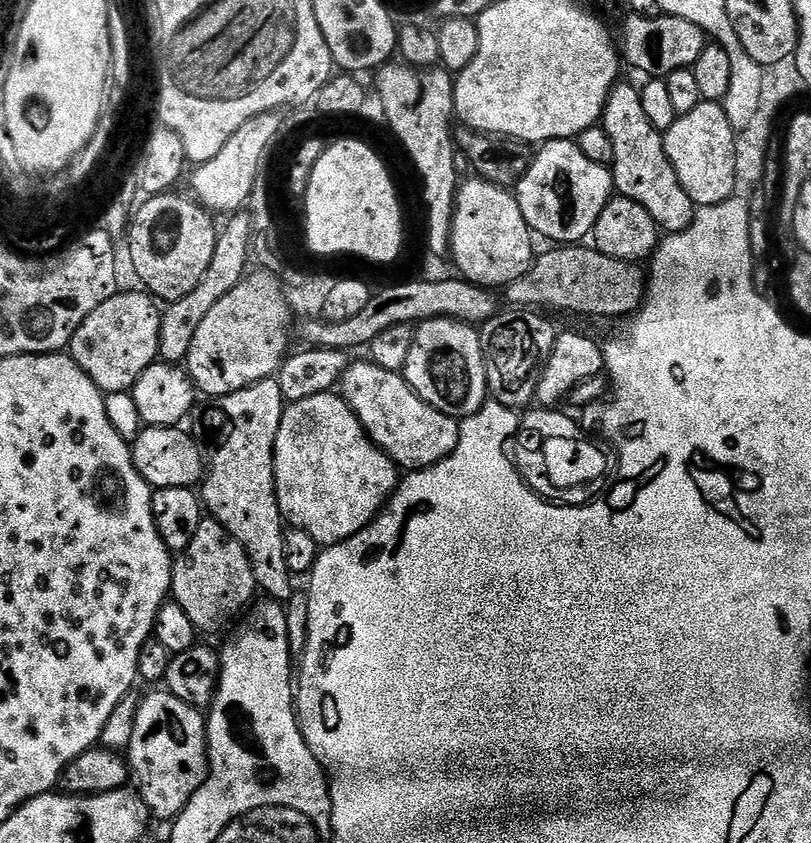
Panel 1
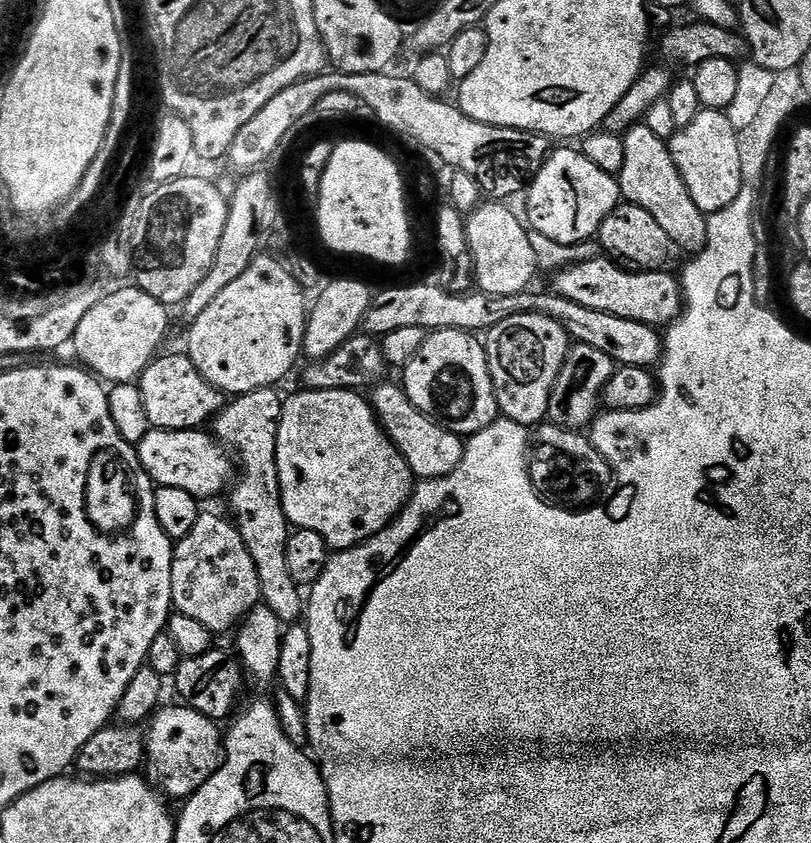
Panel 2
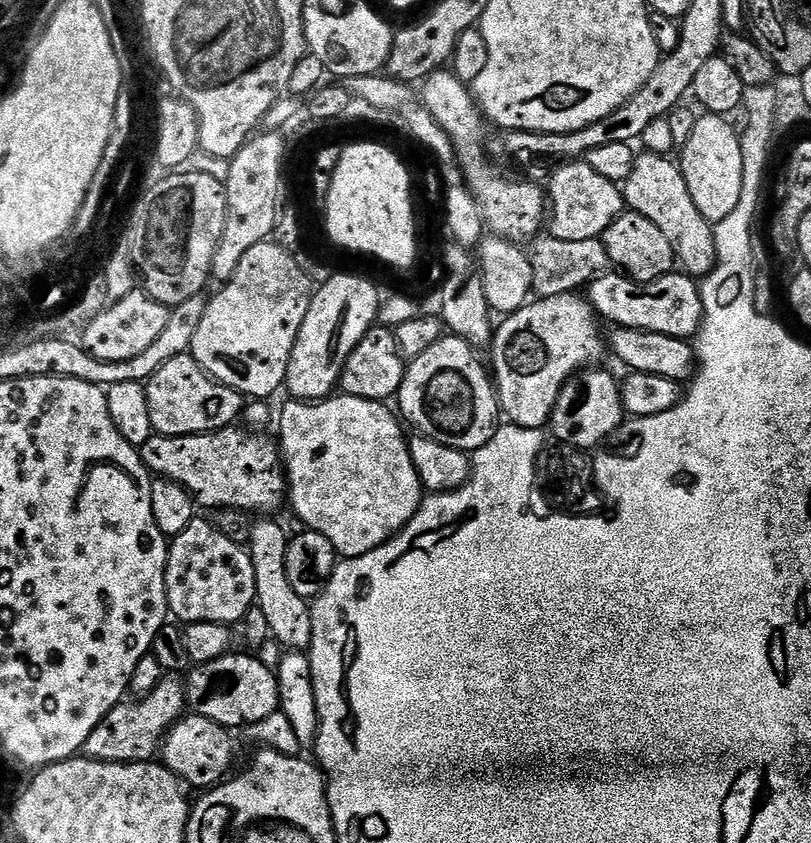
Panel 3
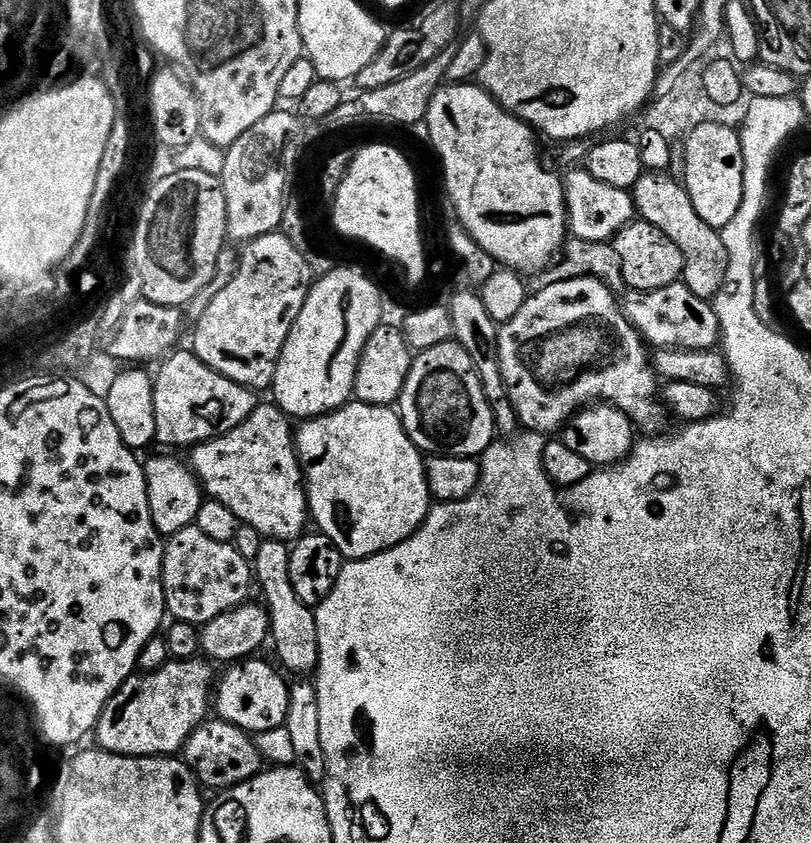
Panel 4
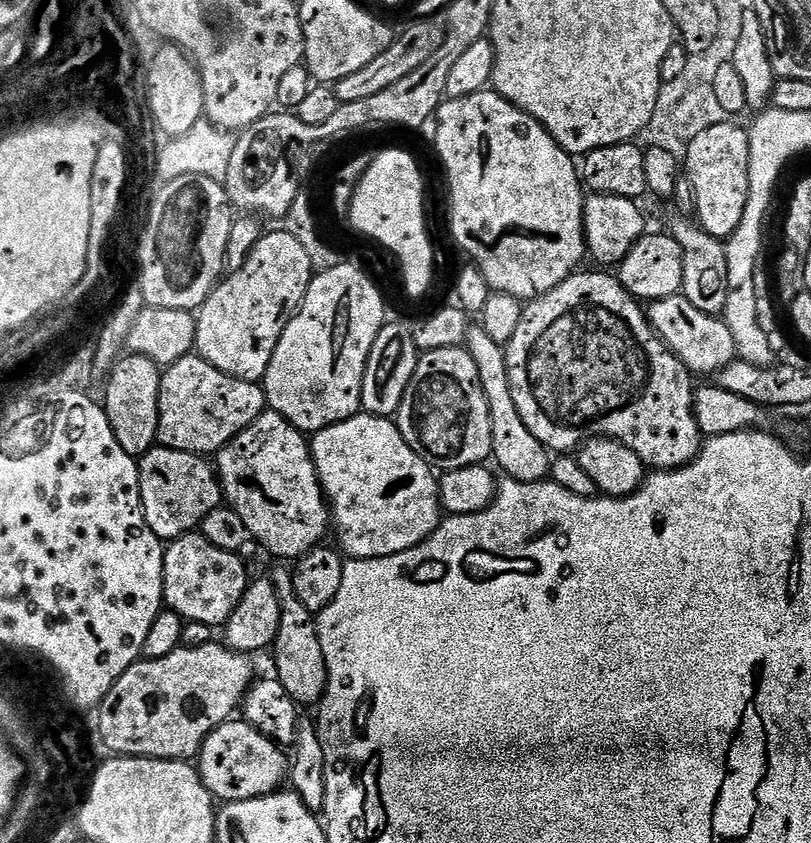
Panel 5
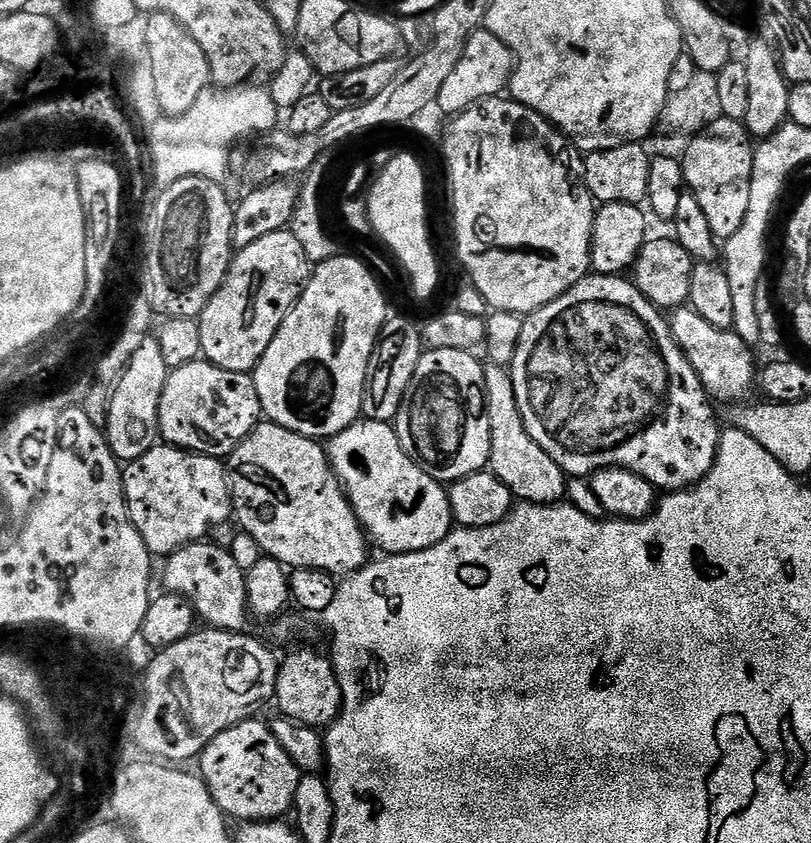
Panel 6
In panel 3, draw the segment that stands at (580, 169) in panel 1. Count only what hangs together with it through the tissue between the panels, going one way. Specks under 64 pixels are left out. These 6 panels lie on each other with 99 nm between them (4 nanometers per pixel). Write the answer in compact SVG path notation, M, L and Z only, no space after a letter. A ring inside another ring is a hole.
M564 162L552 176L552 181L546 184L546 200L550 205L550 215L546 220L546 228L554 239L567 241L585 241L596 237L603 237L605 230L626 211L624 193L621 185L602 178L602 174L590 170L586 162Z

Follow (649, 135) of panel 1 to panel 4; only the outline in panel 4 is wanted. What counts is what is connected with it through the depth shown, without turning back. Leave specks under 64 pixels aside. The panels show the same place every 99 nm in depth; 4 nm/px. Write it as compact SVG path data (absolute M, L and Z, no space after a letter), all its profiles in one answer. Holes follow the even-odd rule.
M645 171L635 188L631 189L631 194L639 219L645 220L650 226L658 226L658 230L662 230L662 234L666 234L666 238L670 238L670 242L674 242L674 246L682 250L683 284L698 298L709 302L715 300L718 290L722 290L722 282L726 282L728 269L726 242L721 229L711 228L708 223L702 222L683 183L663 172Z

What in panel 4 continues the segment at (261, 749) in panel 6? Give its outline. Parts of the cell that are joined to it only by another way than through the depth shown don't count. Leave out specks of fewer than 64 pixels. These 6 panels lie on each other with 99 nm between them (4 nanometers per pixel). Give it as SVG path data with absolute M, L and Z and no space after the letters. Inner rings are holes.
M219 718L209 719L194 730L191 738L184 743L182 759L195 772L197 781L205 789L227 790L236 784L245 784L262 771L262 757L255 739L238 726Z

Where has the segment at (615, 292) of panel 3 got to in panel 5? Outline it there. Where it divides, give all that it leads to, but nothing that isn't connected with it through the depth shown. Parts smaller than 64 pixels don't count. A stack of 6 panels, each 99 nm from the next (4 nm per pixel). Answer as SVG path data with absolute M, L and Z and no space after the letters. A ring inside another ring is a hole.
M683 294L653 300L647 305L646 315L652 329L660 335L664 345L688 367L689 372L721 372L729 362L737 359L734 334L719 316L702 314L698 306L692 305Z

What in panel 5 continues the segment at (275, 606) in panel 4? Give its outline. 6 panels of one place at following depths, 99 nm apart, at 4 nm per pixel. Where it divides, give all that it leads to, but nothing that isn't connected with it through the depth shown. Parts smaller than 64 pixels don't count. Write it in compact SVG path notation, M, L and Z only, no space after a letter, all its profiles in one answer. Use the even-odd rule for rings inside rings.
M286 567L276 568L270 573L272 585L276 588L278 602L280 603L280 621L278 634L274 645L276 652L275 679L282 682L286 694L294 698L297 706L304 704L319 705L324 699L324 691L328 685L328 667L326 658L322 654L322 642L316 633L317 617L302 602L298 602L298 594L294 594L294 582L291 571Z

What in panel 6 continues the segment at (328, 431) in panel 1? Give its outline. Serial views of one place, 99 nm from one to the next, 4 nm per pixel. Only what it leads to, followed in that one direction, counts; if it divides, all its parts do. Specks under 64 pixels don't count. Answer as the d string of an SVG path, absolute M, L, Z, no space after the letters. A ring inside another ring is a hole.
M361 419L337 436L331 437L327 441L326 451L328 461L332 463L332 471L336 473L337 480L352 503L354 514L360 519L360 527L364 529L369 541L381 548L381 553L399 554L426 550L448 537L454 527L448 488L426 474L422 466L408 457L406 450L402 450L402 442L398 442L398 434L391 423Z

